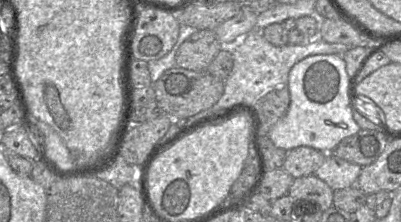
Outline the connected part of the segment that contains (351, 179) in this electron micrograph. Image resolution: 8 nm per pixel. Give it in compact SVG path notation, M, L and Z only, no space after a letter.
M327 154L315 175L327 183L332 190L356 185L362 167L346 160Z

